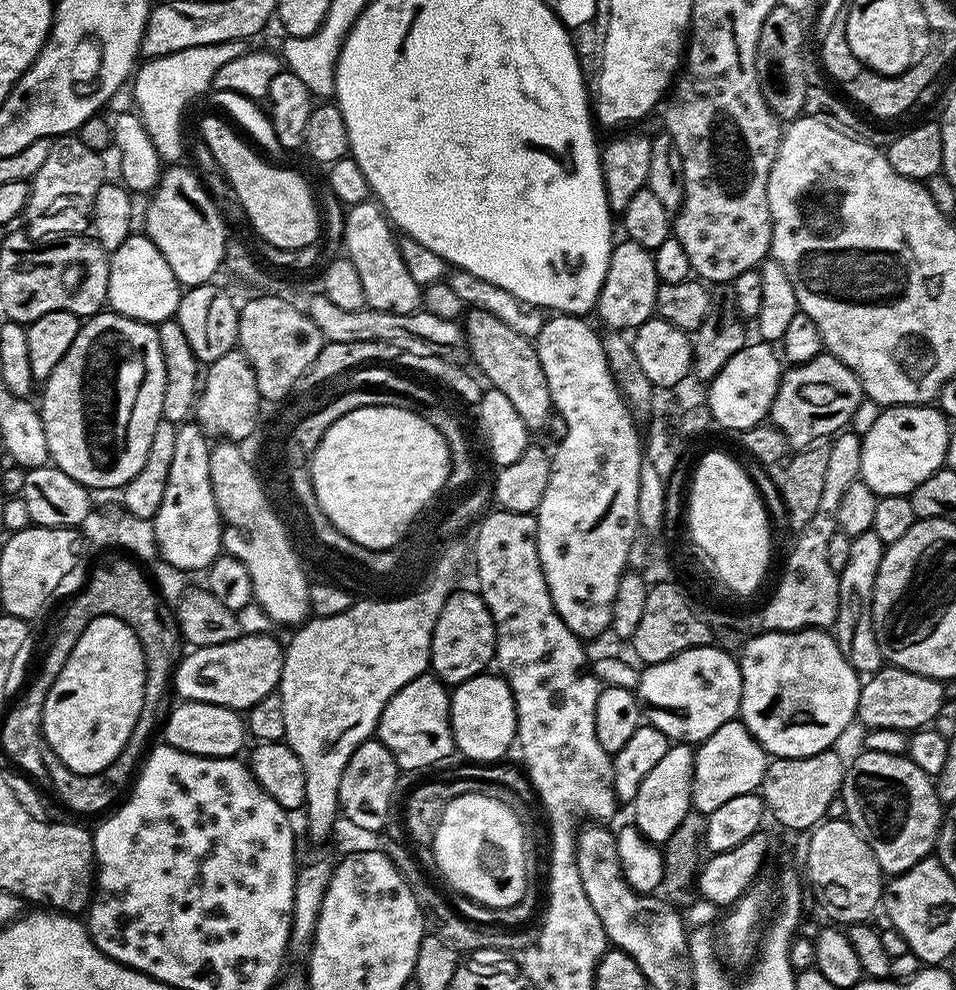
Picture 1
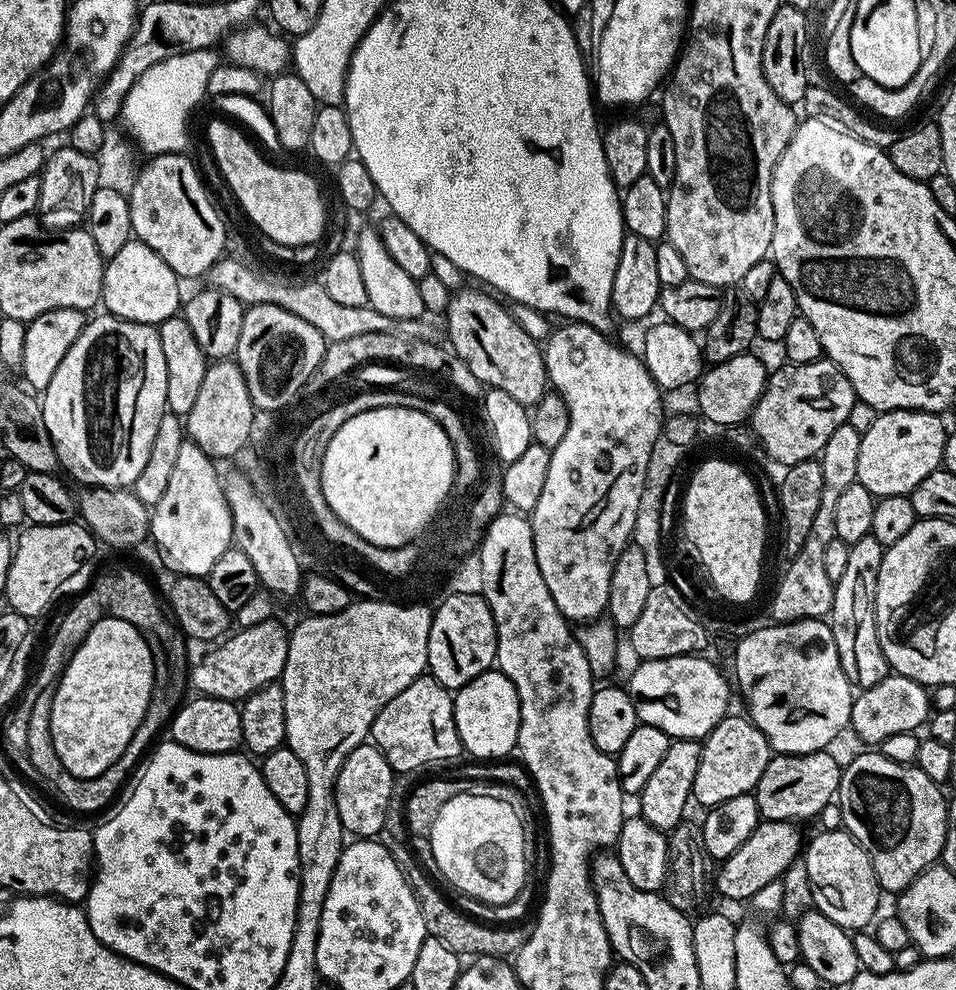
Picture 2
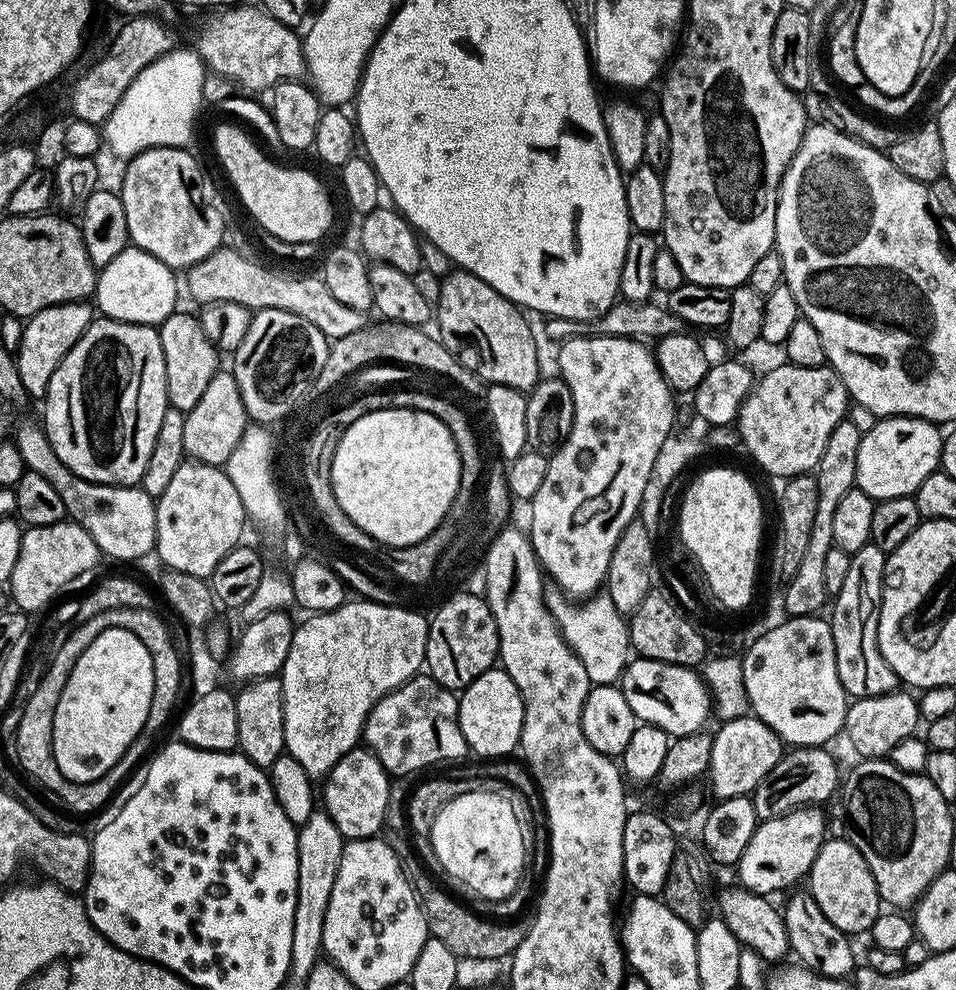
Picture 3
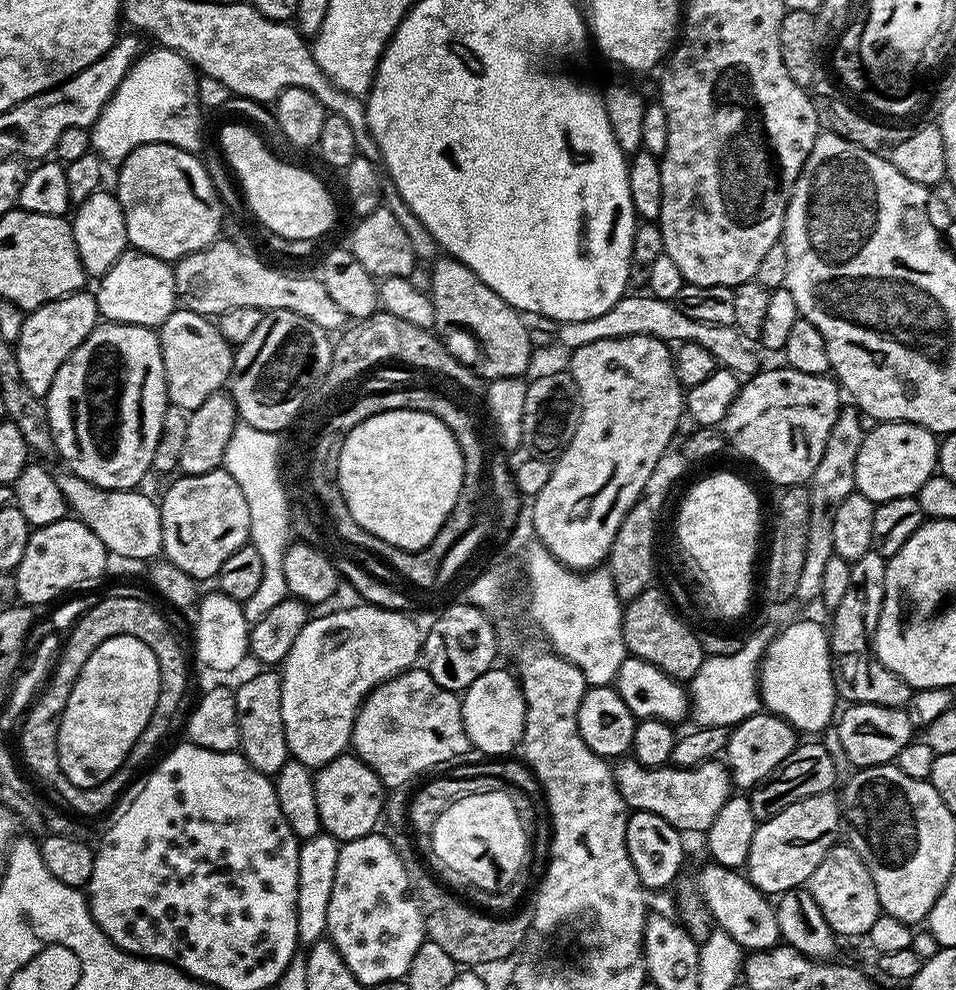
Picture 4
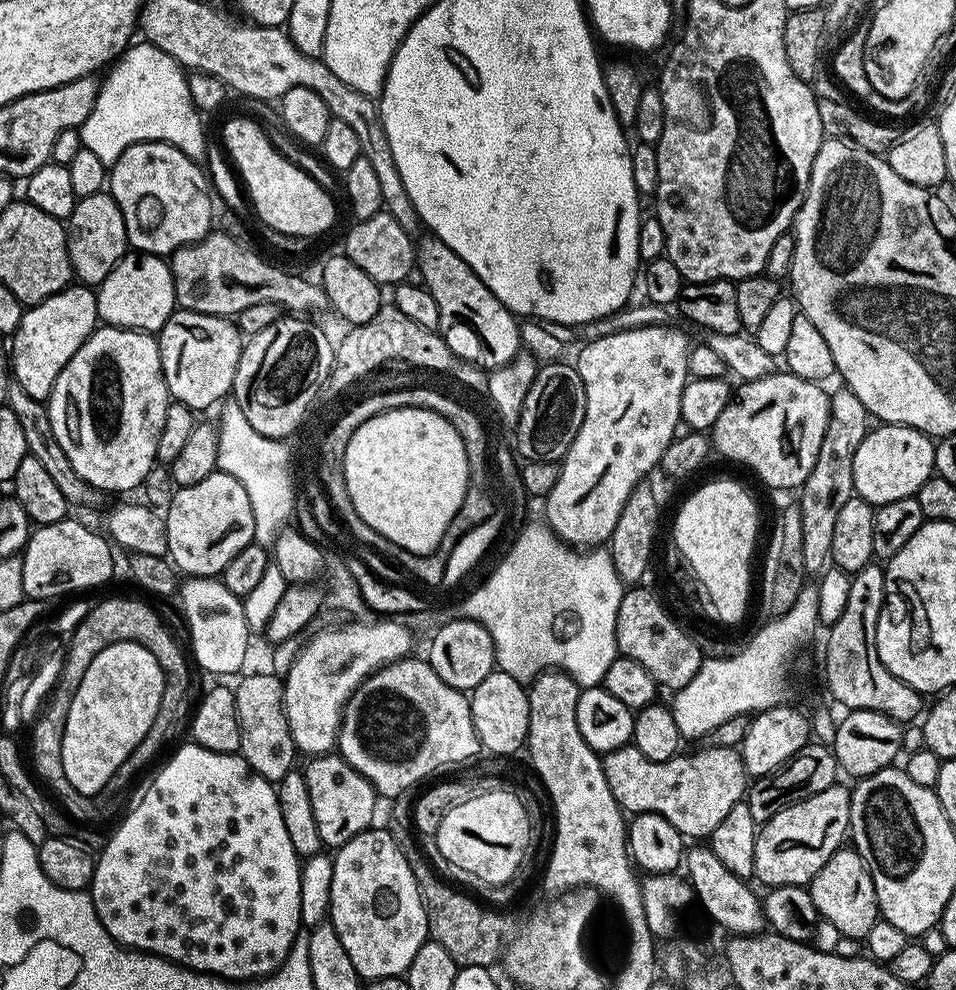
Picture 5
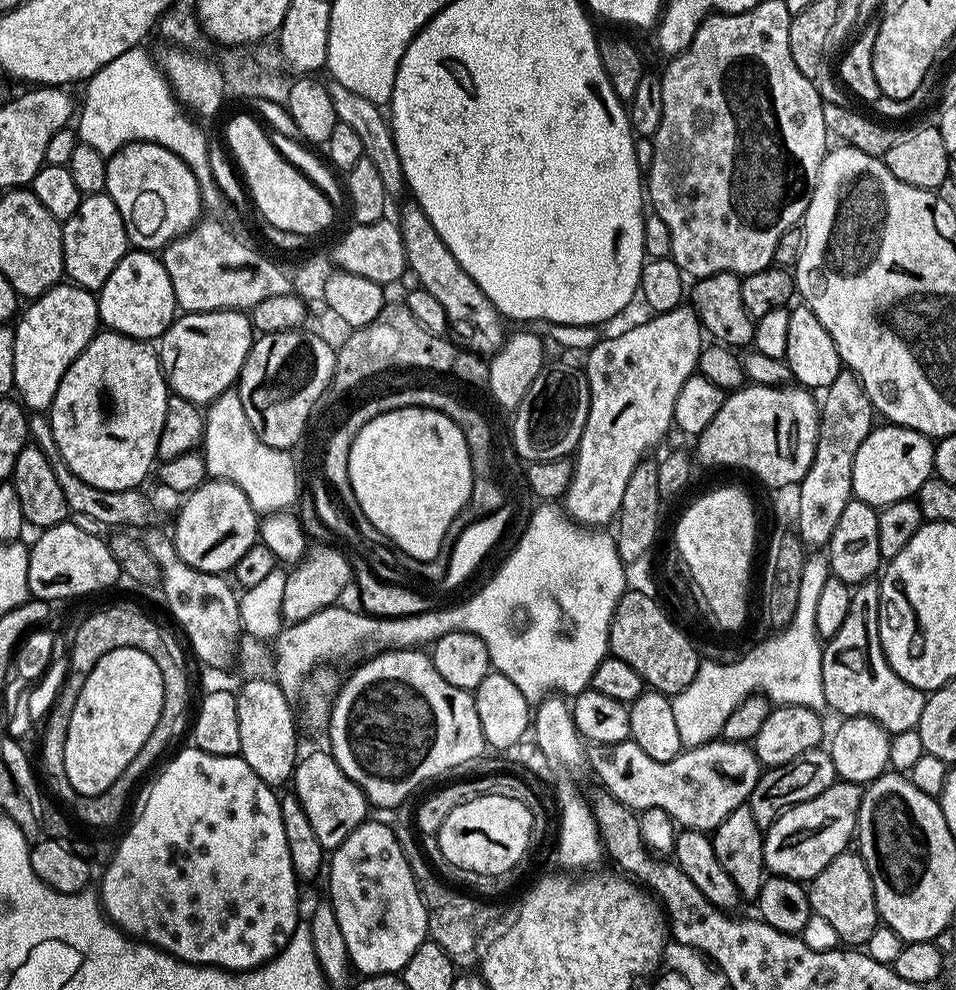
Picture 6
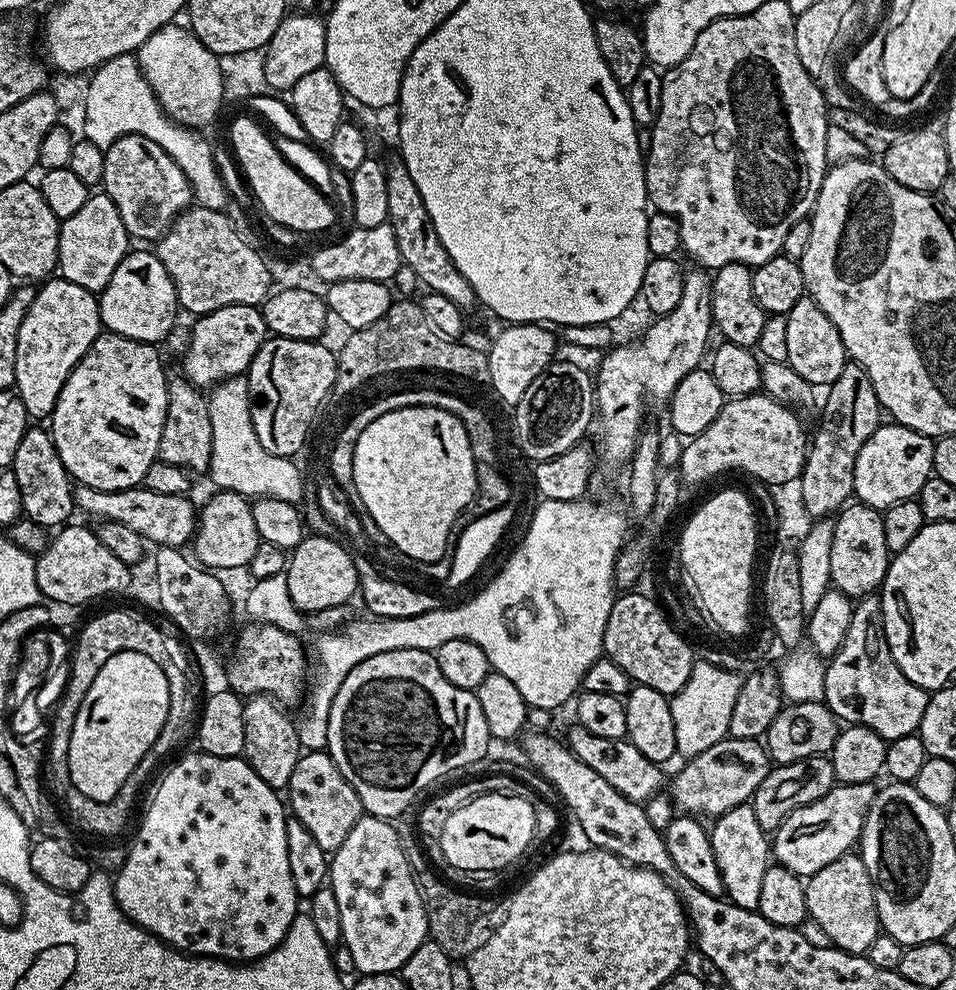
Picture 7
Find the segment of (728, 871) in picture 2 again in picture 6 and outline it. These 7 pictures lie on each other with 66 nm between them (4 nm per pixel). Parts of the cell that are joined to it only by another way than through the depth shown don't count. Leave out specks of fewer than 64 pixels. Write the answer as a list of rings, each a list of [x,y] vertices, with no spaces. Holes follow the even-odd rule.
[[[845,780],[830,785],[818,798],[787,808],[764,832],[764,867],[773,876],[810,882],[853,843],[864,788]]]

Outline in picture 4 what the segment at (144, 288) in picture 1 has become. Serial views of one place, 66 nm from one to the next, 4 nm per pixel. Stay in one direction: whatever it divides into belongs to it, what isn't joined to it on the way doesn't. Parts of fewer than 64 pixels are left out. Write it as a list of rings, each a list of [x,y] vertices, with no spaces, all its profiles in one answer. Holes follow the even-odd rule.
[[[123,252],[110,271],[99,277],[98,284],[100,289],[94,292],[96,305],[100,308],[101,317],[108,322],[155,329],[178,307],[172,268],[148,252]]]

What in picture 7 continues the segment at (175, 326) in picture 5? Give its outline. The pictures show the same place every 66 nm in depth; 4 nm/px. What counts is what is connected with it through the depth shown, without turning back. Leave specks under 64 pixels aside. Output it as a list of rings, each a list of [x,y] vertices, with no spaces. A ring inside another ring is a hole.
[[[254,304],[222,306],[199,317],[195,323],[192,337],[188,340],[188,349],[184,352],[182,375],[201,390],[215,386],[222,380],[231,380],[234,376],[244,376],[254,354],[258,354],[270,336],[264,313]]]

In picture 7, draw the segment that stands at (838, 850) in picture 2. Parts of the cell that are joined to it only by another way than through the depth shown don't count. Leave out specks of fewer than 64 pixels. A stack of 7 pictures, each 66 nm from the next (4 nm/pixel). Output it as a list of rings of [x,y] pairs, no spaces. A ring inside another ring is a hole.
[[[859,854],[834,858],[830,866],[822,866],[822,870],[807,877],[804,890],[807,919],[811,922],[813,920],[820,927],[821,934],[825,936],[823,939],[831,947],[864,954],[867,953],[870,942],[881,935],[874,886]]]

